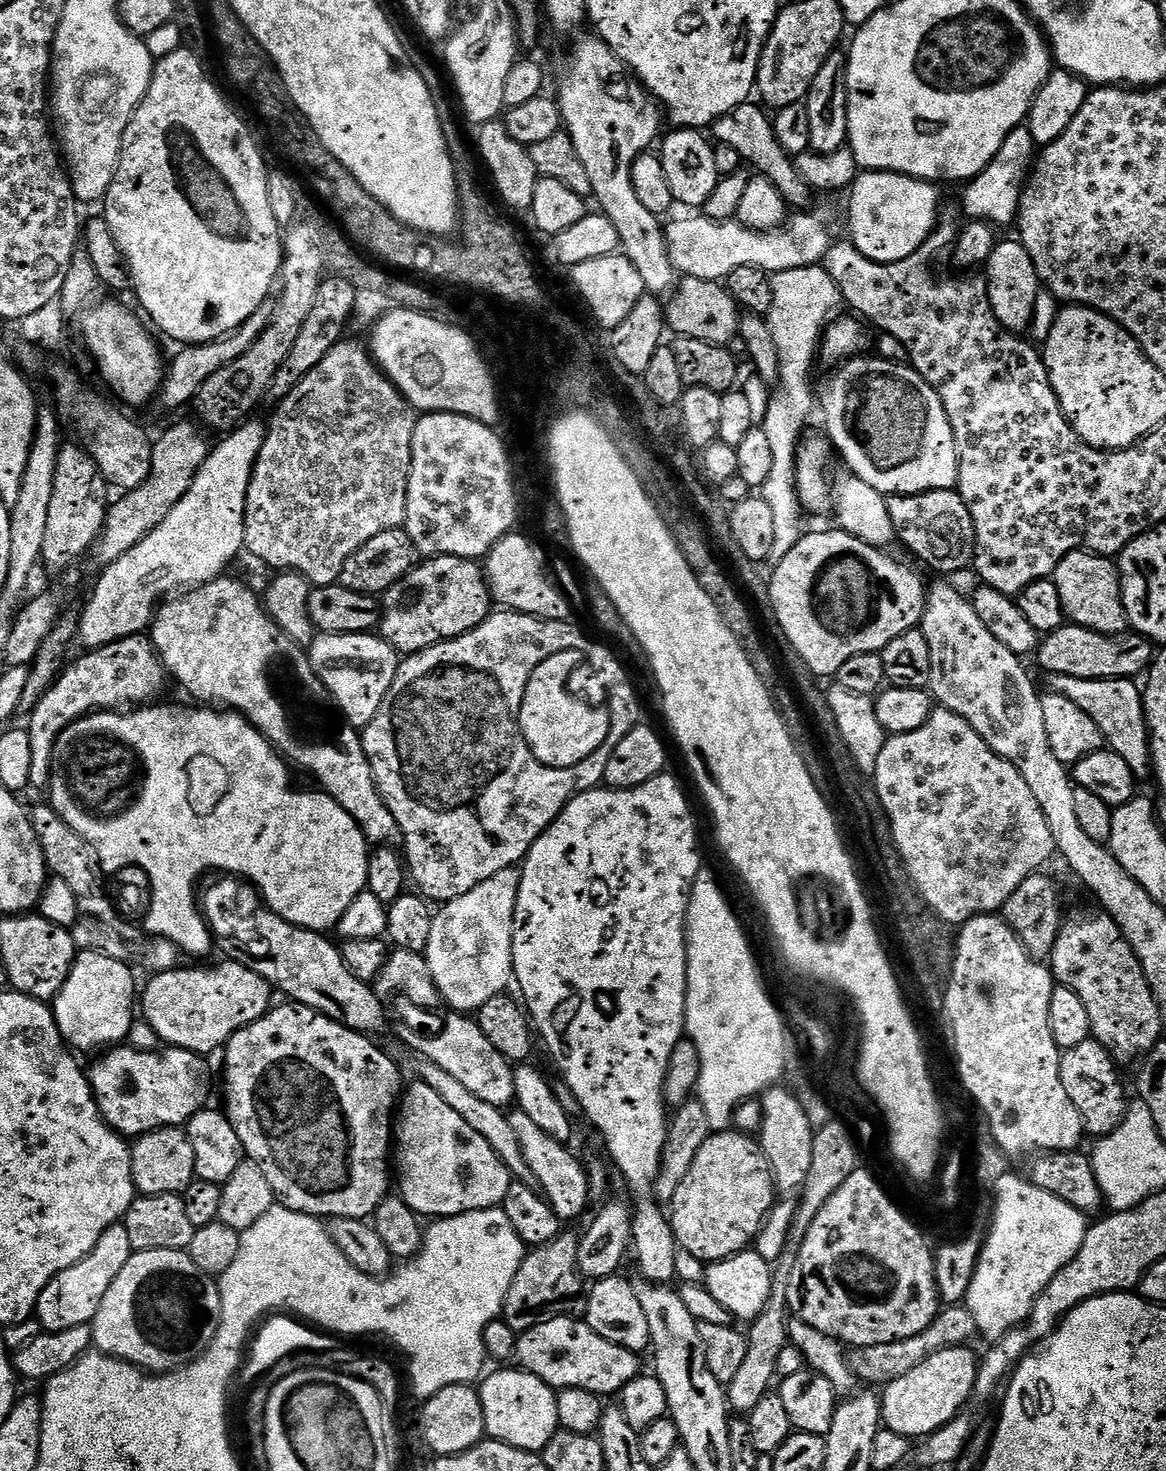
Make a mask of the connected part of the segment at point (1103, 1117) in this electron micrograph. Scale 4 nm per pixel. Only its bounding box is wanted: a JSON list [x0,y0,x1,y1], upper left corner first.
[1060,1038,1126,1137]

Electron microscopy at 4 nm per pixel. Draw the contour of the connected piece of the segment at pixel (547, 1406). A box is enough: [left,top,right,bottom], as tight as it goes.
[478,1371,560,1454]

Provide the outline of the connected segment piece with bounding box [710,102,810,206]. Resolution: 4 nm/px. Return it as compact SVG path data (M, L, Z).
M749 102L738 106L734 110L730 110L730 114L715 120L710 125L711 139L716 144L734 146L734 150L738 150L741 161L745 165L753 164L756 167L755 171L759 175L765 176L789 205L807 205L804 203L807 202L808 195L810 195L808 184L800 177L795 159L789 156L786 150L782 150L782 142L778 142L778 134L774 134L773 117L759 103L756 103L757 105L755 103Z

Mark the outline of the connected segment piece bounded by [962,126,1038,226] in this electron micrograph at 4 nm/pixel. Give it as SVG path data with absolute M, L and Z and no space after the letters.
M1026 126L1015 128L1004 139L1002 150L998 150L998 154L986 166L986 170L982 170L982 174L963 185L963 215L973 220L987 220L993 226L1008 224L1011 220L1013 223L1020 210L1021 191L1030 175L1037 152L1038 145L1034 138L1030 138L1030 130Z

